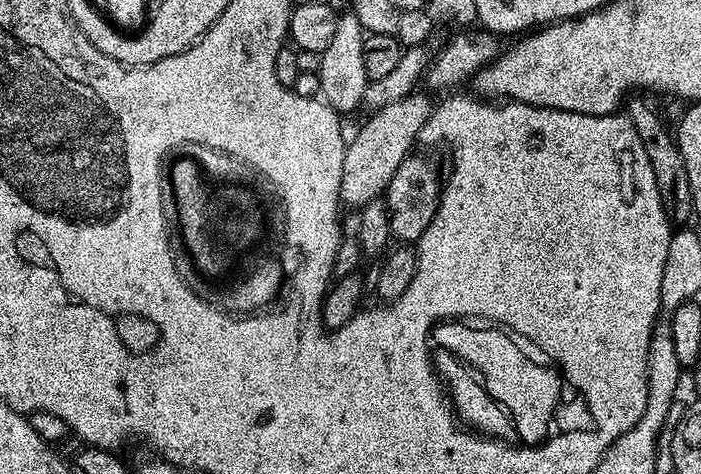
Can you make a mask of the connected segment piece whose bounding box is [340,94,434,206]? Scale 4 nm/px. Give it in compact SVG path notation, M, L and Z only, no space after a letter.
M413 94L382 106L367 117L369 120L357 130L356 137L347 141L340 183L340 198L345 205L363 206L387 193L394 170L398 170L398 166L402 166L404 159L413 151L412 143L418 140L422 126L432 113L433 101L420 95Z

